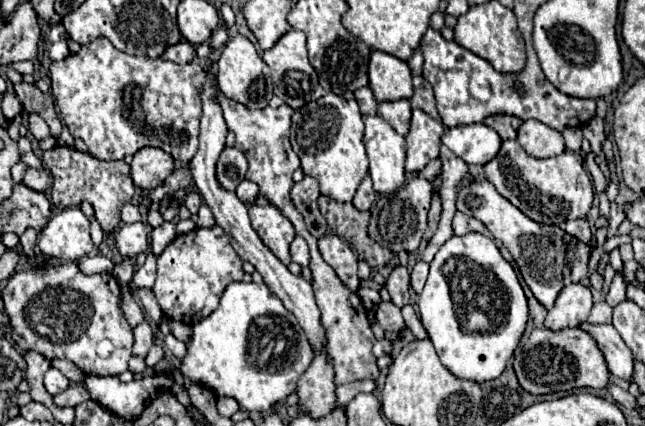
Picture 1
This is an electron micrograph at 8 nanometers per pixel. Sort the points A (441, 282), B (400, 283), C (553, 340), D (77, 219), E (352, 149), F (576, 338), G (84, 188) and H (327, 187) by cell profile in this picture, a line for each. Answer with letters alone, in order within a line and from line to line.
A
B
C F
D
E H
G

